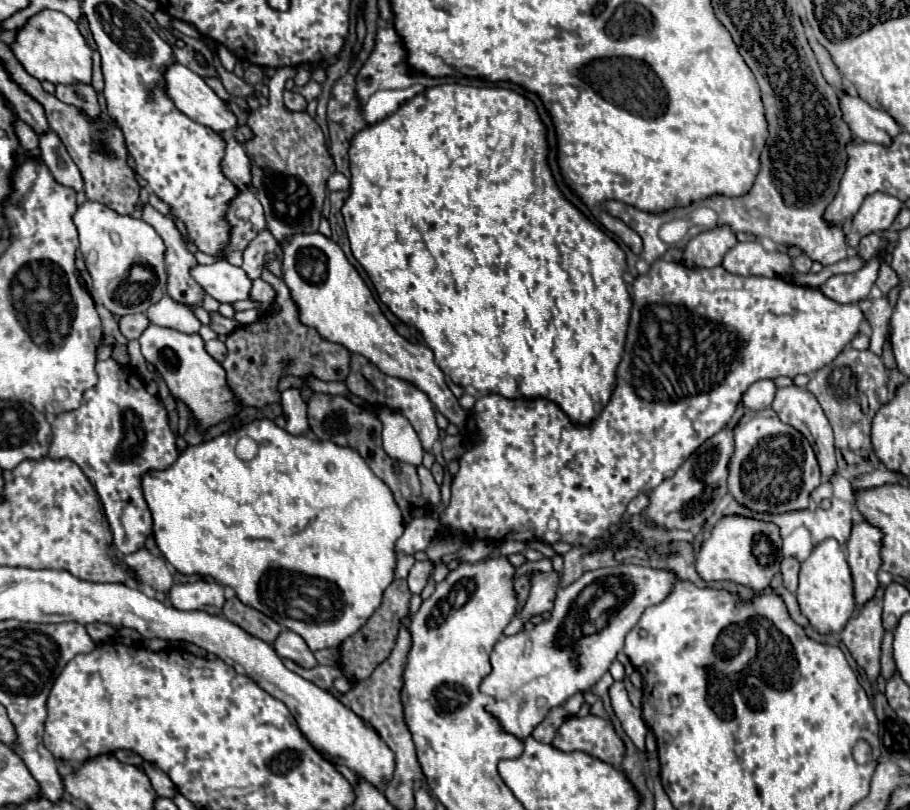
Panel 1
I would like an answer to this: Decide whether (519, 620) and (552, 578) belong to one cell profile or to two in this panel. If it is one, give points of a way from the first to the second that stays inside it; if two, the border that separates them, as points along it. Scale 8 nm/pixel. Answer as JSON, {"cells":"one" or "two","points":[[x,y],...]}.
{"cells":"one","points":[[535,599]]}

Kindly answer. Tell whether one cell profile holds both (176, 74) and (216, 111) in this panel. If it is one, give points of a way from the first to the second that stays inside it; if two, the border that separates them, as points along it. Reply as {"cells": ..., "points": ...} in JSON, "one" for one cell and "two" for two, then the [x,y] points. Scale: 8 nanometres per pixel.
{"cells":"one","points":[[194,100],[210,105]]}

